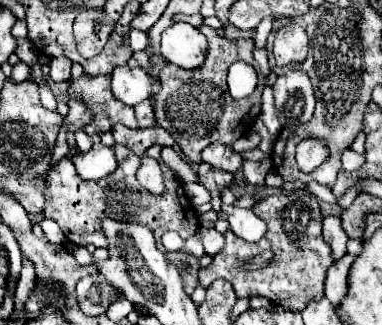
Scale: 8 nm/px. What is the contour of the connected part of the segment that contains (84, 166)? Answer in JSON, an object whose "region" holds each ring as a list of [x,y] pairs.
{"region":[[[94,143],[88,153],[80,153],[72,157],[76,171],[82,179],[102,179],[116,171],[116,155],[114,147],[106,147],[102,143]]]}

